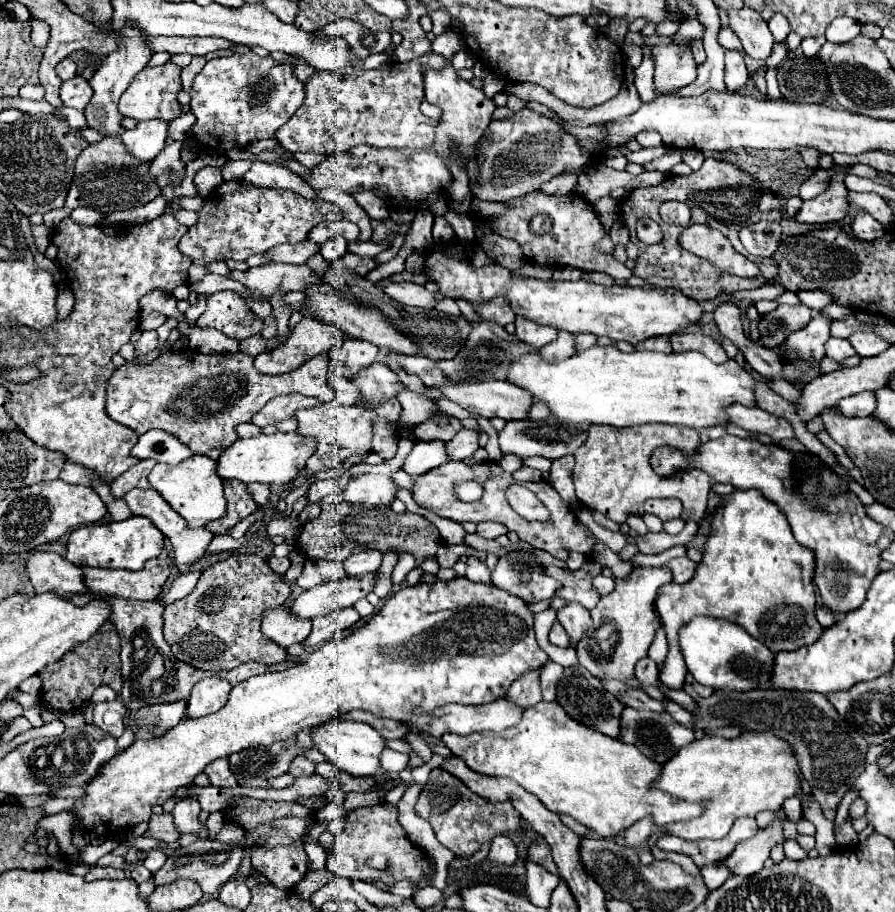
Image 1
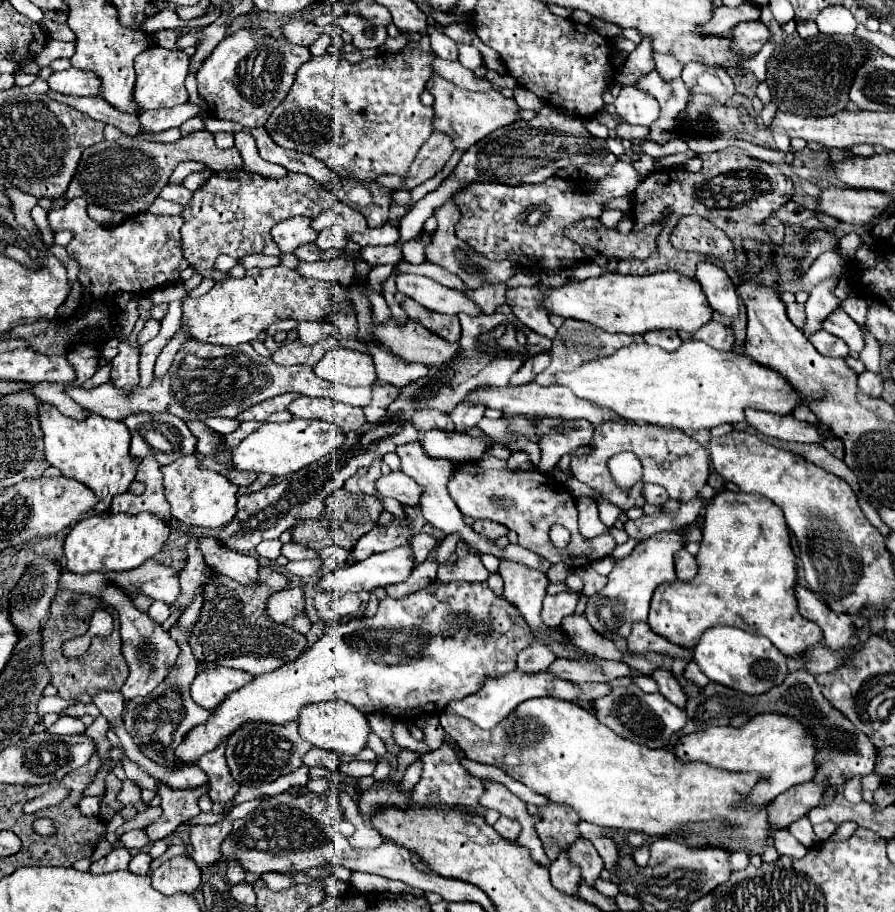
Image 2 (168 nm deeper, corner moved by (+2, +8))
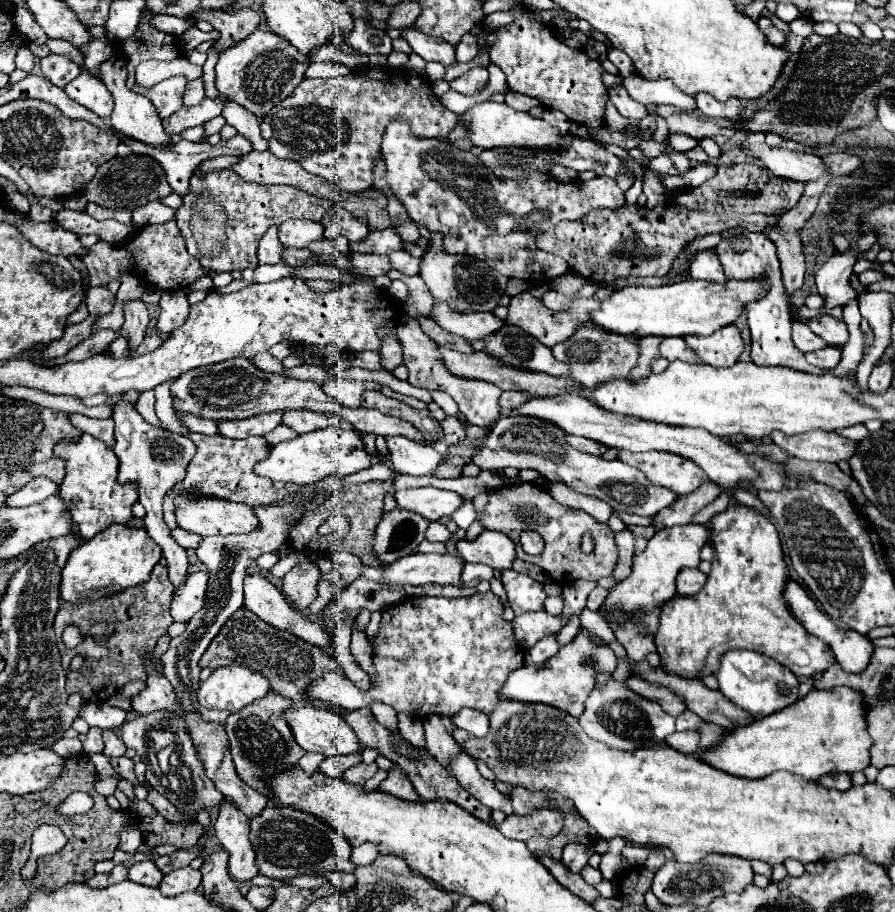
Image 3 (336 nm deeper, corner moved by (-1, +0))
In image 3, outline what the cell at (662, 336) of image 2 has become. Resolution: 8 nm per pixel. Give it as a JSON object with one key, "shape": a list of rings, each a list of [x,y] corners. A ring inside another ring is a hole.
{"shape":[[[680,336],[664,338],[662,344],[660,344],[660,352],[662,352],[662,358],[666,358],[668,362],[682,360],[682,362],[688,362],[688,364],[704,364],[702,358],[694,350],[690,350],[686,340],[680,338]]]}

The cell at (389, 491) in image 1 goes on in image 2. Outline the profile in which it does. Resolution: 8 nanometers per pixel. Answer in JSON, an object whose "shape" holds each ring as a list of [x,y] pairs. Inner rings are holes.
{"shape":[[[389,472],[389,474],[381,474],[375,480],[375,488],[379,496],[389,496],[399,500],[403,506],[417,506],[419,504],[419,496],[421,496],[421,486],[405,476],[403,472]]]}

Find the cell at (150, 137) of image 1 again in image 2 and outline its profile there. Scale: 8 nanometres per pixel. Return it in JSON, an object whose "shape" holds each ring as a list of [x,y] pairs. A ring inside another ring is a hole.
{"shape":[[[189,102],[173,108],[163,108],[163,110],[153,110],[153,112],[141,112],[139,122],[141,122],[141,132],[161,132],[169,128],[181,126],[185,120],[197,116],[199,106],[193,106]]]}

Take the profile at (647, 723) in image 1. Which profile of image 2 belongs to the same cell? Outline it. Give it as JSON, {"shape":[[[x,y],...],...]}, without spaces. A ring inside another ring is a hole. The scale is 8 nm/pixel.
{"shape":[[[617,686],[617,688],[613,688],[613,692],[609,696],[603,696],[599,700],[595,700],[593,704],[595,704],[595,716],[601,724],[605,724],[607,728],[611,728],[613,732],[617,732],[623,738],[629,738],[631,742],[647,744],[649,748],[671,750],[671,746],[669,746],[671,736],[677,734],[687,722],[687,714],[683,708],[671,704],[659,692],[645,694],[637,686]]]}

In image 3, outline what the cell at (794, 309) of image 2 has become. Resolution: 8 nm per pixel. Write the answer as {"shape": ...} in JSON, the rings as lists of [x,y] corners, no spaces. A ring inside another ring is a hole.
{"shape":[[[794,322],[792,340],[794,340],[796,348],[802,350],[802,352],[812,352],[812,350],[818,350],[818,348],[828,346],[826,340],[822,340],[820,336],[816,336],[816,334],[814,334],[806,324],[802,324],[802,322]]]}

